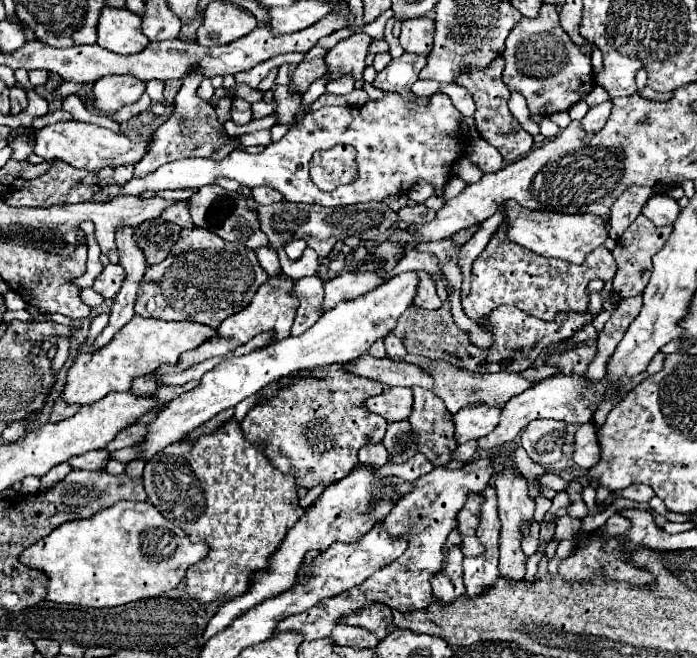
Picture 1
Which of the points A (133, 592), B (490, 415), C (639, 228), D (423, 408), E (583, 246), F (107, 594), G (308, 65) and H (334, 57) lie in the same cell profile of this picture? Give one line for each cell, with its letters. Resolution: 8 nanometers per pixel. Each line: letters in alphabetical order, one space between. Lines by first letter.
A F
B
C
D
E
G
H

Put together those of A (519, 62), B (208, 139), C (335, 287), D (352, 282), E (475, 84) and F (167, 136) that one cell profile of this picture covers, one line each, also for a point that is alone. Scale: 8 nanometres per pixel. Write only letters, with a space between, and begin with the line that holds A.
A
B F
C D
E

